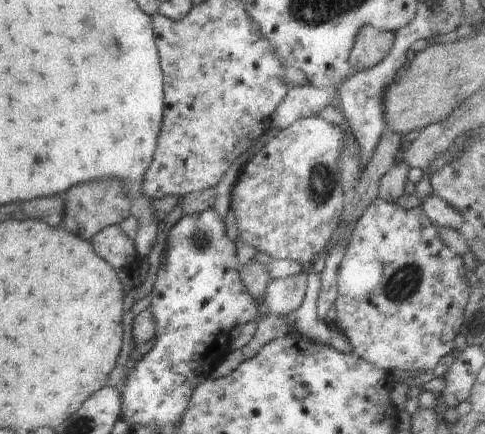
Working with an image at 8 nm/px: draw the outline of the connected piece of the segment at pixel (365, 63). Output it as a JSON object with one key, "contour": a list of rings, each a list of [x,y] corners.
{"contour":[[[363,25],[349,53],[349,64],[353,71],[367,70],[379,64],[389,54],[395,35],[395,32]]]}

